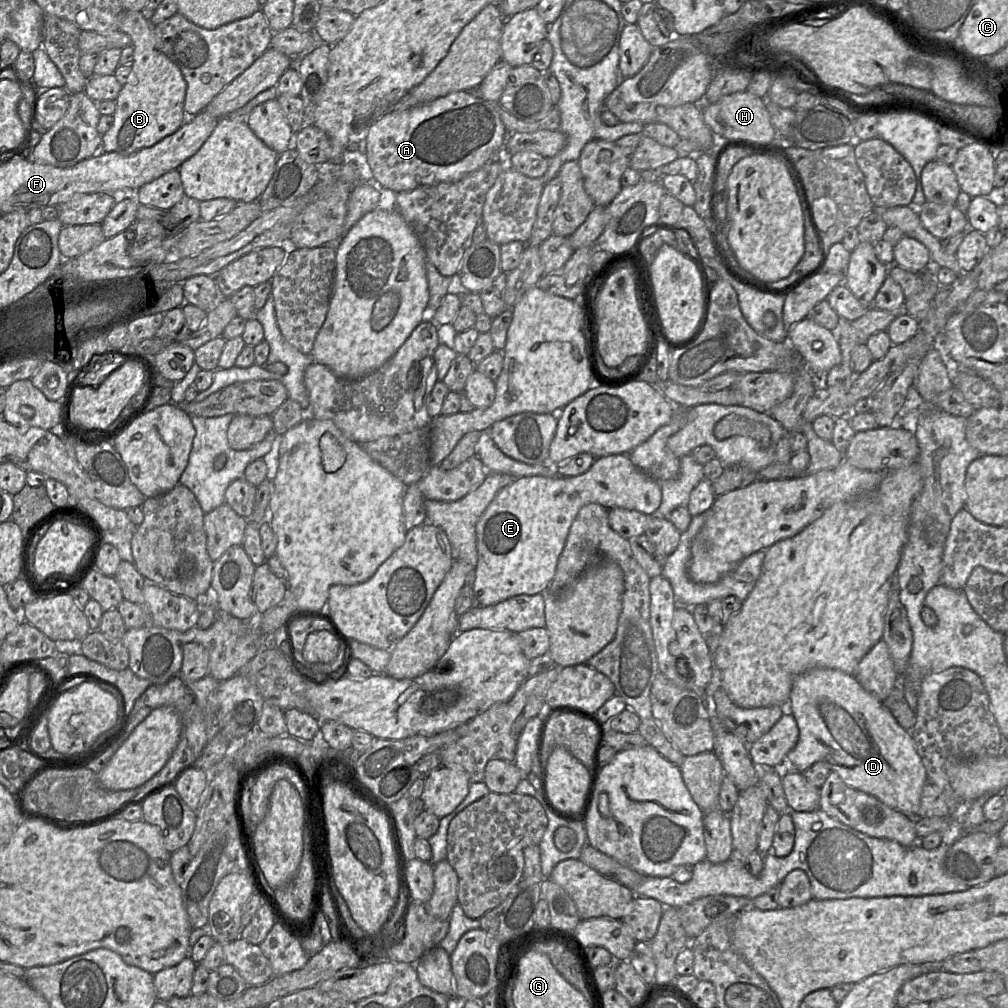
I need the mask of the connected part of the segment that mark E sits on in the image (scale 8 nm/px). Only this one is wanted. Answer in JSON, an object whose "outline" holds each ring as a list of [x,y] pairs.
{"outline":[[[628,454],[596,458],[591,467],[578,476],[526,476],[515,479],[497,493],[476,523],[478,561],[470,577],[475,605],[491,606],[521,594],[546,593],[570,527],[583,506],[596,503],[608,509],[636,510],[650,516],[657,513],[661,499],[660,483],[636,467]]]}

